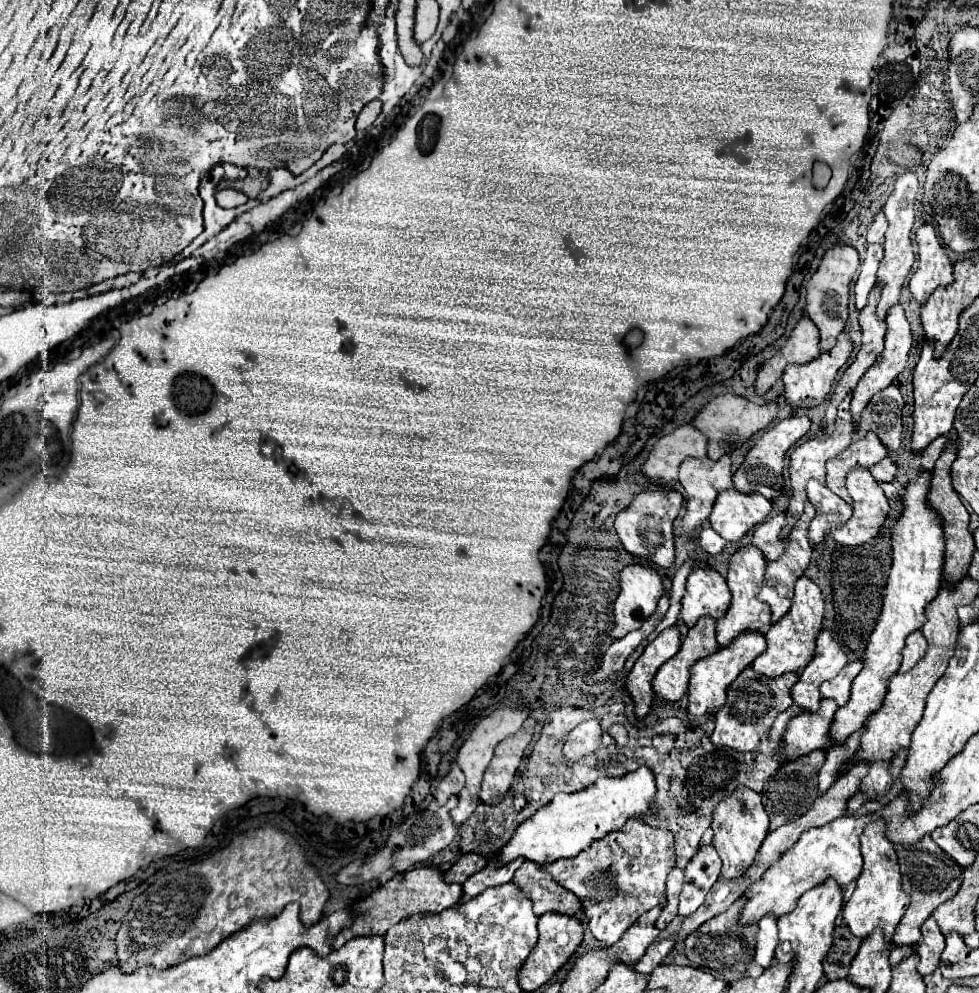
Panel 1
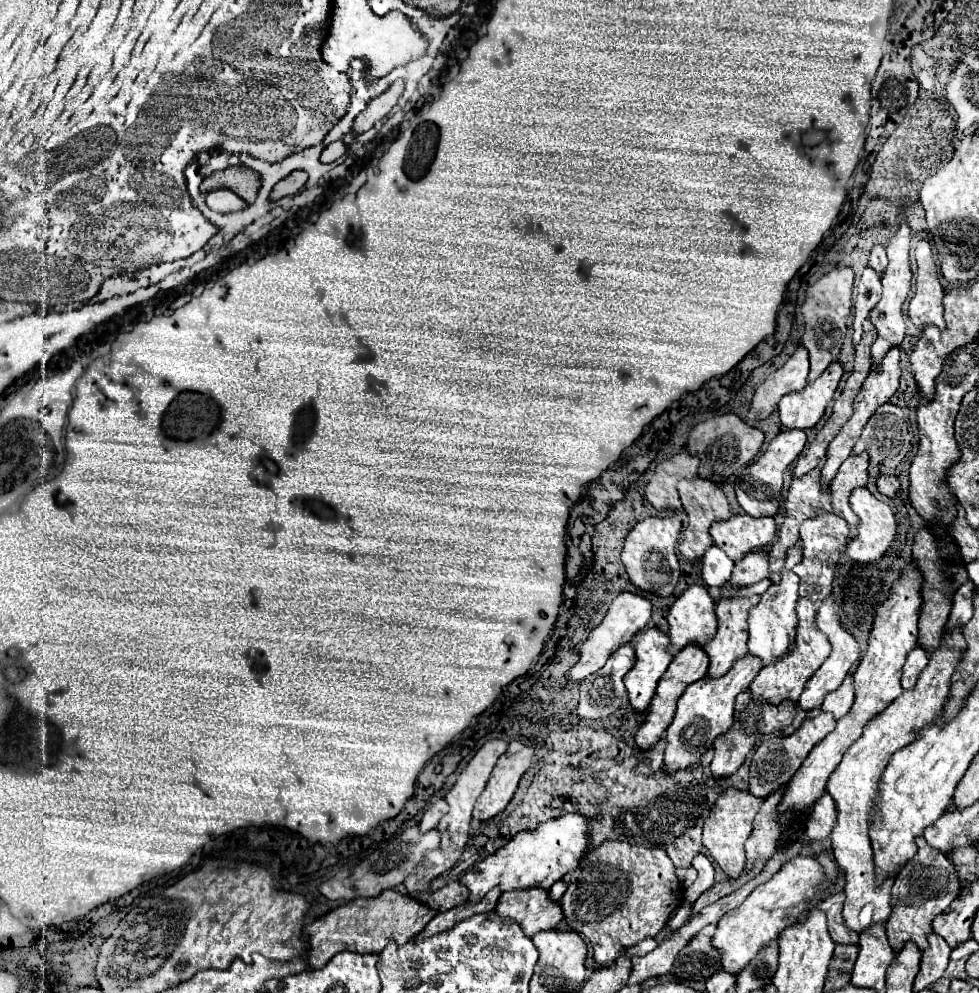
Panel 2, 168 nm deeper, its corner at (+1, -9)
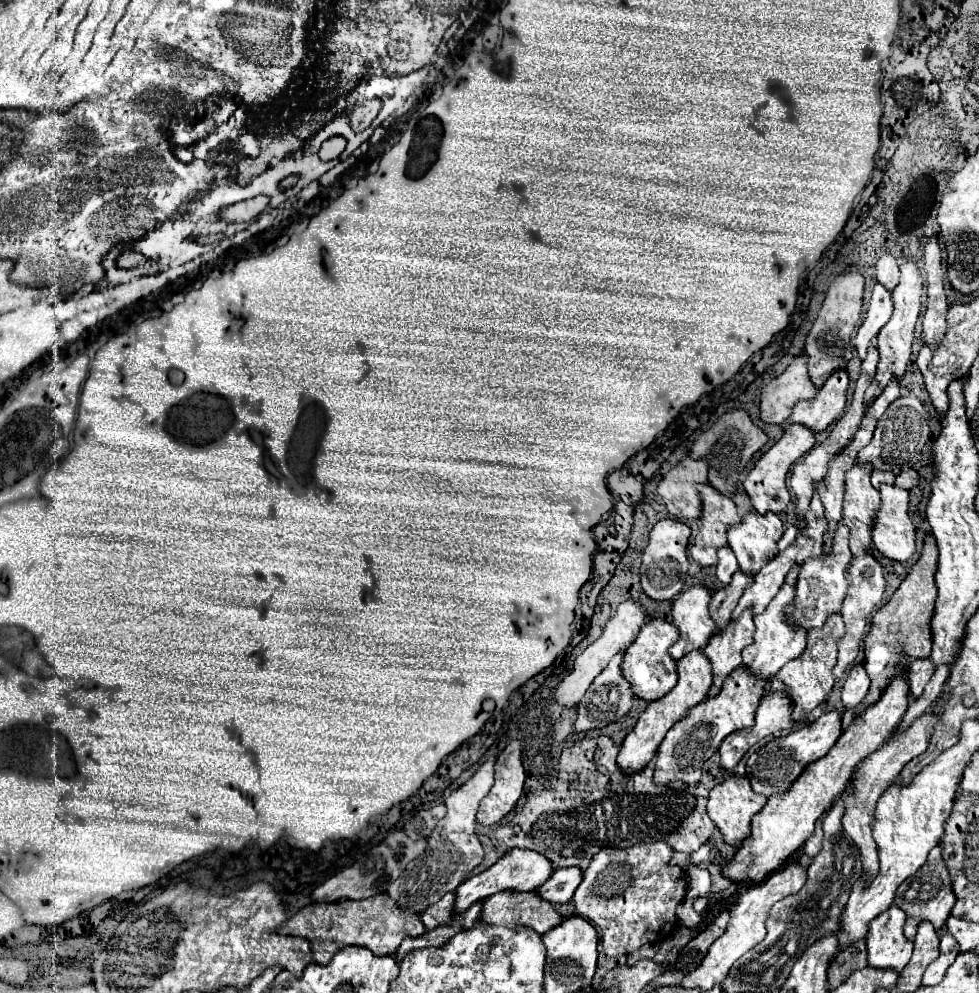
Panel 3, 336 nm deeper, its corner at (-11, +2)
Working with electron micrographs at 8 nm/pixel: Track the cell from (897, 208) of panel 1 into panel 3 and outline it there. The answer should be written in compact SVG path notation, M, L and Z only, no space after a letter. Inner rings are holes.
M908 261L902 265L900 269L900 283L898 287L894 289L892 293L892 301L894 301L894 313L892 313L892 319L888 321L888 325L882 327L880 335L878 335L878 353L880 353L880 363L878 363L878 373L876 373L876 379L872 381L872 385L868 387L868 393L866 393L866 407L884 391L884 385L888 385L888 381L892 381L892 377L896 377L898 381L902 379L904 371L906 371L906 365L912 357L912 333L914 333L914 325L916 325L916 319L918 319L918 313L920 313L920 297L922 297L922 273L920 269L916 267L916 263Z

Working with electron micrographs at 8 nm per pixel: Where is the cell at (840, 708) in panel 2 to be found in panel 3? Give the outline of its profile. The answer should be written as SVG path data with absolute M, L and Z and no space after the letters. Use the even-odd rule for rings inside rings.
M854 665L850 671L848 671L848 677L846 677L846 683L842 687L842 701L848 709L860 705L868 693L868 687L870 687L870 677L864 669L864 665Z

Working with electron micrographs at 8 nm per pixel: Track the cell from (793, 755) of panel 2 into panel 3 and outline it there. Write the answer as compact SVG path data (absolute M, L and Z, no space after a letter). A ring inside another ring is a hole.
M830 711L824 713L822 717L818 717L814 723L792 731L786 737L780 739L772 739L770 743L766 743L764 747L760 747L758 751L754 751L748 757L746 763L746 777L752 785L752 789L764 797L772 797L776 793L784 793L792 787L792 783L800 777L800 773L814 761L818 761L820 757L824 757L832 745L838 741L842 729L840 729L840 713L838 711Z

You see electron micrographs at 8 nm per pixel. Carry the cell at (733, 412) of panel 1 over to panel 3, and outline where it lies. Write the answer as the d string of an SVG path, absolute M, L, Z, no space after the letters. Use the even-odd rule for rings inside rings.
M734 409L734 411L724 413L708 431L704 431L696 439L696 443L690 451L690 457L706 459L708 461L708 483L722 495L730 497L736 493L736 485L740 481L742 471L746 469L746 463L766 441L768 441L766 433L752 423L748 413L744 409Z

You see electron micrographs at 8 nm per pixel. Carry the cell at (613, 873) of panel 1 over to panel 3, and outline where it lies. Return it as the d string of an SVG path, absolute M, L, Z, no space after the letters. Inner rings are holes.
M654 841L628 849L606 847L592 857L572 903L580 917L602 931L608 957L628 955L646 943L660 943L676 929L676 907L684 901L688 883L680 867L668 865L672 853L666 843Z

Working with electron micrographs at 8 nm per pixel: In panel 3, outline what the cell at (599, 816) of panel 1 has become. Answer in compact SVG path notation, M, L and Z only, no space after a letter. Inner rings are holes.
M512 849L508 851L498 863L494 863L490 869L486 869L480 875L474 875L470 879L466 879L458 889L456 889L456 903L454 903L454 915L456 913L464 913L470 905L474 905L476 901L484 901L494 893L500 891L534 891L538 885L542 885L548 877L552 875L552 865L550 861L536 853L536 851L528 851L528 849Z

